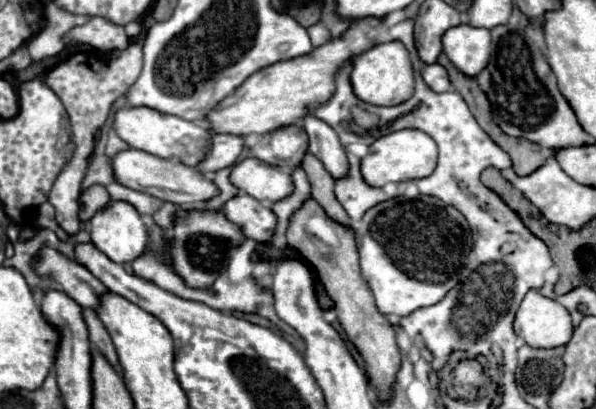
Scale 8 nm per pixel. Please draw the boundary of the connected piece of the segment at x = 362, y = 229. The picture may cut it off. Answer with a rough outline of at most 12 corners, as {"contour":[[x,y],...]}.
{"contour":[[427,195],[383,201],[355,227],[383,315],[439,303],[471,229]]}

